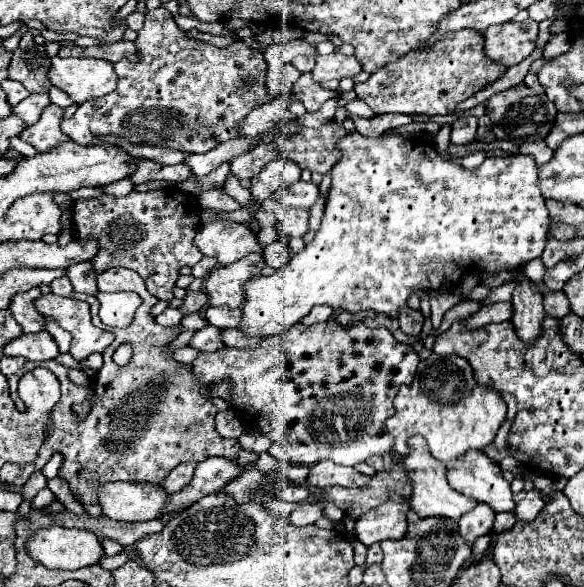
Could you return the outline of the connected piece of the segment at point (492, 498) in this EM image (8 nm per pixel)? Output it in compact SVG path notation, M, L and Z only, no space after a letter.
M469 450L469 452L465 452L465 456L449 462L449 466L447 466L447 482L457 492L461 492L461 494L465 494L465 496L469 496L469 498L473 498L477 502L483 502L483 504L491 506L495 512L511 512L515 508L511 486L503 478L503 474L499 470L499 464L493 462L491 458L487 458L479 450Z

